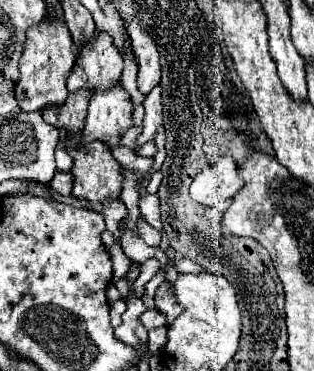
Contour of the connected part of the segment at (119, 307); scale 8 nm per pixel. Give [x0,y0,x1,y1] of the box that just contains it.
[110,299,126,328]

